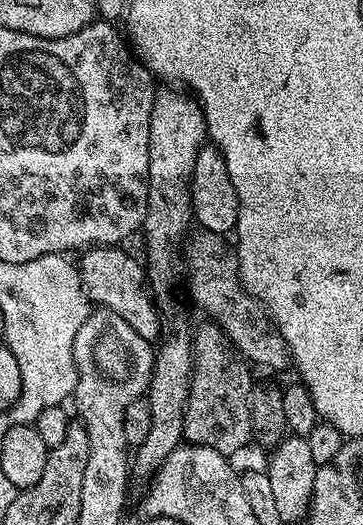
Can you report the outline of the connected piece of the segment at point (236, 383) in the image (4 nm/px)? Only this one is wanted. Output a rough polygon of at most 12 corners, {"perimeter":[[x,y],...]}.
{"perimeter":[[208,319],[191,333],[184,440],[234,455],[255,437],[255,377]]}

